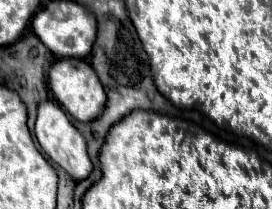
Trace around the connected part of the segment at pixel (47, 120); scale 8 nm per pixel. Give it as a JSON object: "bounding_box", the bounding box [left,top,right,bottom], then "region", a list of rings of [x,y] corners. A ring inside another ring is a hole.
{"bounding_box":[36,100,92,180],"region":[[[46,100],[38,106],[38,118],[36,118],[36,138],[42,146],[42,150],[64,170],[68,170],[68,174],[72,174],[72,178],[76,180],[84,180],[90,170],[92,170],[92,162],[88,158],[86,152],[86,140],[84,136],[72,126],[72,122],[68,120],[66,112],[54,102],[54,100]]]}

